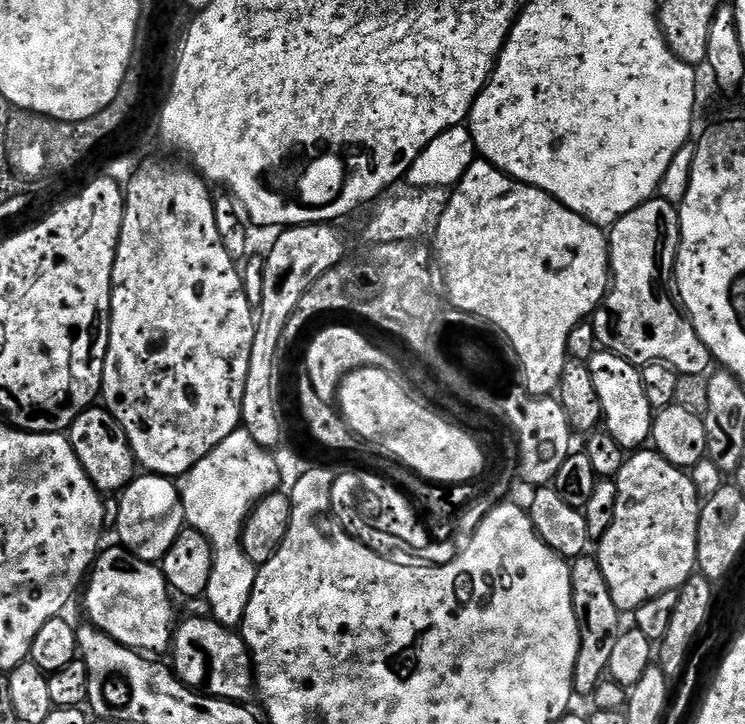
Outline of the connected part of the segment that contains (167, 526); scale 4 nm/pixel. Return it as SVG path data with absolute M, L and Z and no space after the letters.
M140 474L132 483L119 493L120 509L118 510L118 522L114 529L115 535L120 535L119 543L138 558L151 562L163 561L166 550L174 546L174 538L186 527L184 519L184 507L180 501L179 487L167 476L155 474Z

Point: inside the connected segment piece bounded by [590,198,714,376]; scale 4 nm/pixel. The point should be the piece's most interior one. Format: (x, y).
(642, 321)

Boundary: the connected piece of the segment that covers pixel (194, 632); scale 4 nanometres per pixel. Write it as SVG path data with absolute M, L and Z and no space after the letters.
M196 616L193 620L181 619L175 625L170 657L171 667L181 682L188 688L195 688L205 696L216 696L220 700L248 702L254 696L254 673L252 656L244 637L239 631L227 628L216 620L203 620Z

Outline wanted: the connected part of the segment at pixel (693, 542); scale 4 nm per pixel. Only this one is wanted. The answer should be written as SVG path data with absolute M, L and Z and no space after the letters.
M636 450L625 459L622 470L615 476L618 503L614 506L614 522L595 545L594 555L600 563L602 578L610 586L610 598L622 614L632 614L642 602L658 598L658 594L675 592L697 571L698 522L702 498L694 490L691 475L685 469L666 462L655 450Z

